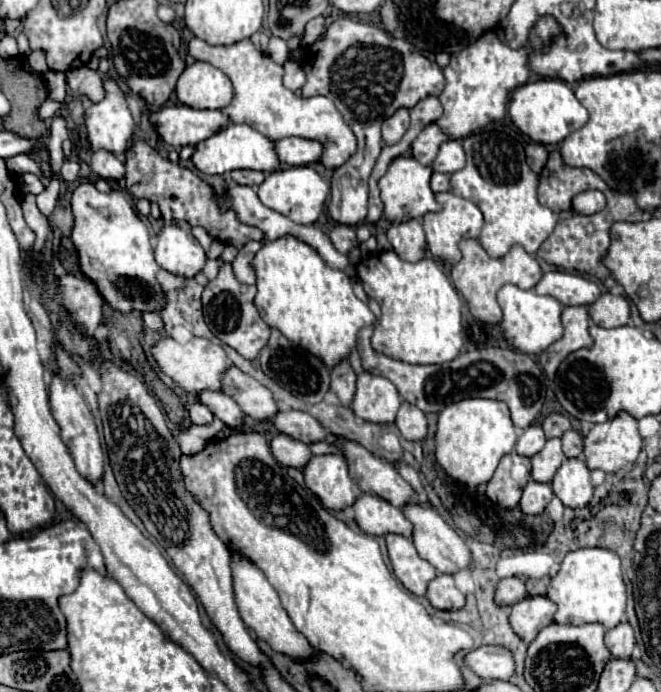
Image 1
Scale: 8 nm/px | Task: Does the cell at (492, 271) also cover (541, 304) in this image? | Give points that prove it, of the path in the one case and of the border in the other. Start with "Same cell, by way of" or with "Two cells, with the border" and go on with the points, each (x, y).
Two cells, with the border (498, 326), (502, 321), (502, 309), (496, 298), (499, 289), (506, 284), (515, 284), (517, 287), (526, 290), (534, 288)

